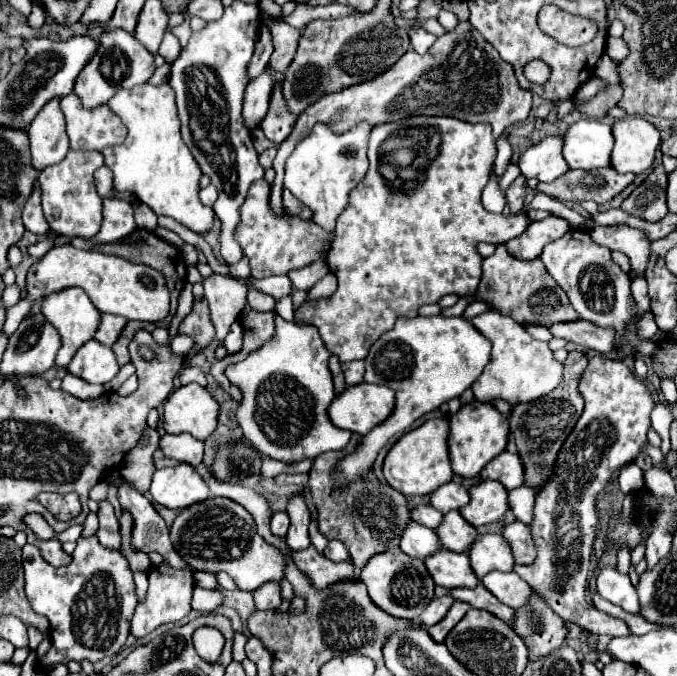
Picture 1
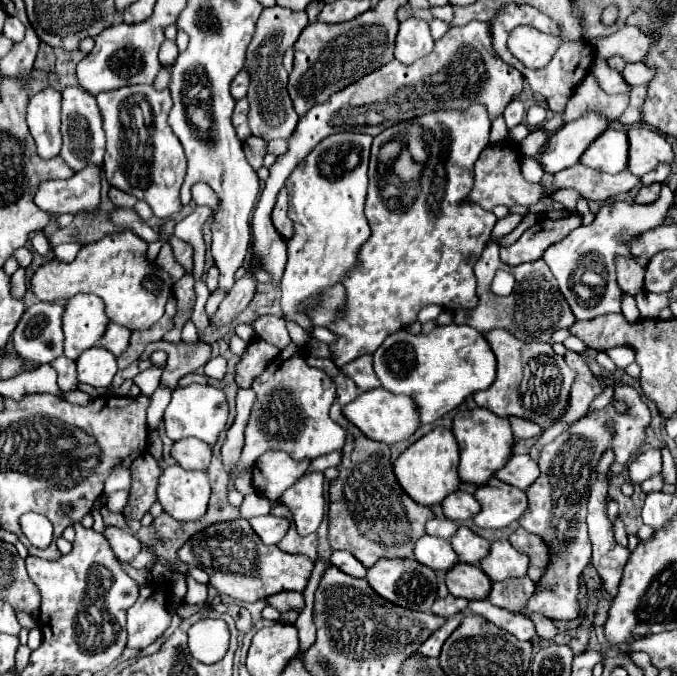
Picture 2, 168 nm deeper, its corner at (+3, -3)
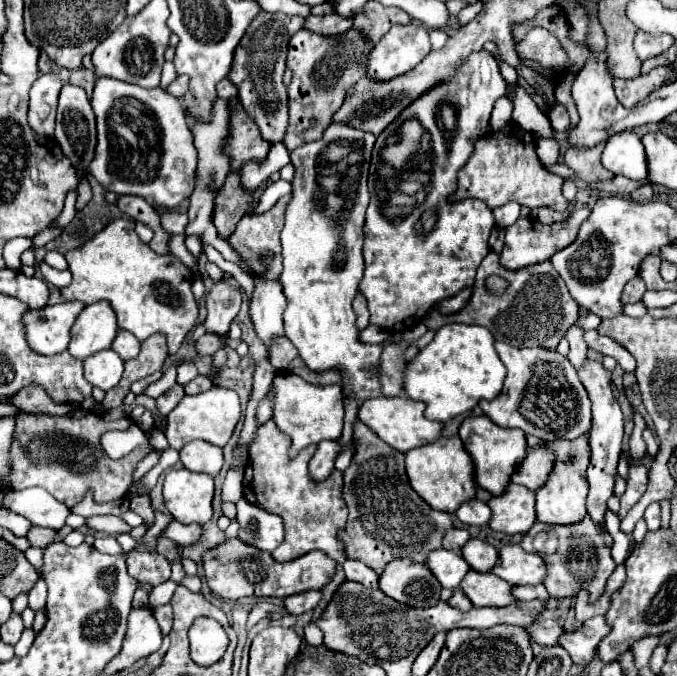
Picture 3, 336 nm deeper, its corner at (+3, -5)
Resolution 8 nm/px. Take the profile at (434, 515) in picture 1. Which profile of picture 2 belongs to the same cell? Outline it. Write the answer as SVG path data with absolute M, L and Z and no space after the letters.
M433 518L433 520L429 520L429 524L425 526L425 532L427 534L431 534L431 536L437 536L437 538L445 538L445 540L449 540L451 536L453 536L453 532L457 530L457 522L453 522L453 520L439 520L439 518Z

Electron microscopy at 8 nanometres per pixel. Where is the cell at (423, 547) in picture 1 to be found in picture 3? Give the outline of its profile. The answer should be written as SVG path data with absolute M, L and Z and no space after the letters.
M433 550L427 560L429 570L435 574L435 578L441 582L443 588L459 588L465 574L471 570L471 566L465 562L465 558L453 550Z

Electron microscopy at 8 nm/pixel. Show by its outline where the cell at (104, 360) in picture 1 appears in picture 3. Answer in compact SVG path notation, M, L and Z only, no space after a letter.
M101 350L85 360L85 378L91 386L101 390L111 390L119 384L123 376L123 360L113 350Z

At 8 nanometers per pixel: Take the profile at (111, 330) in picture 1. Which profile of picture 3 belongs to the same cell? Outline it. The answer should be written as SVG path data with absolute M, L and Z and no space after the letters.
M119 330L111 350L115 350L123 360L131 360L131 358L137 358L137 354L141 352L141 342L131 332Z

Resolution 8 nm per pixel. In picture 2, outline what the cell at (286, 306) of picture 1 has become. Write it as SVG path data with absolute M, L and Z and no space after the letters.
M314 326L311 337L327 344L335 342L335 340L338 338L338 336L329 331L328 328L319 326Z

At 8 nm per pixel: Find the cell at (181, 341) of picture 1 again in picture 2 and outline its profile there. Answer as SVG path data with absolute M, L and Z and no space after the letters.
M149 366L147 370L139 372L139 374L133 378L133 384L137 384L137 386L141 388L141 394L151 396L151 394L155 392L155 388L159 386L161 372L163 372L163 366Z

